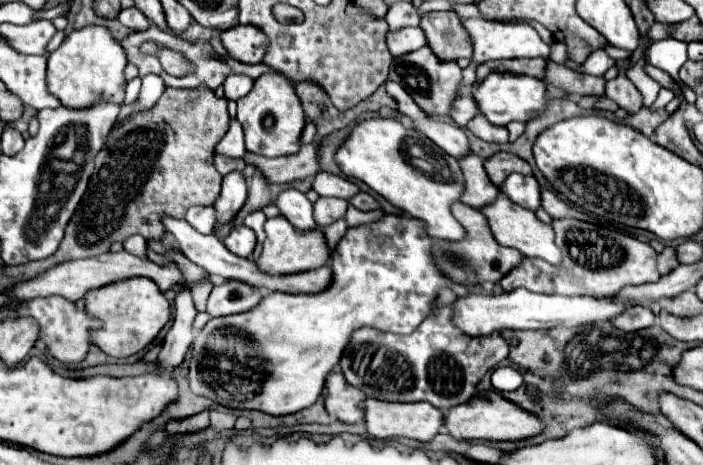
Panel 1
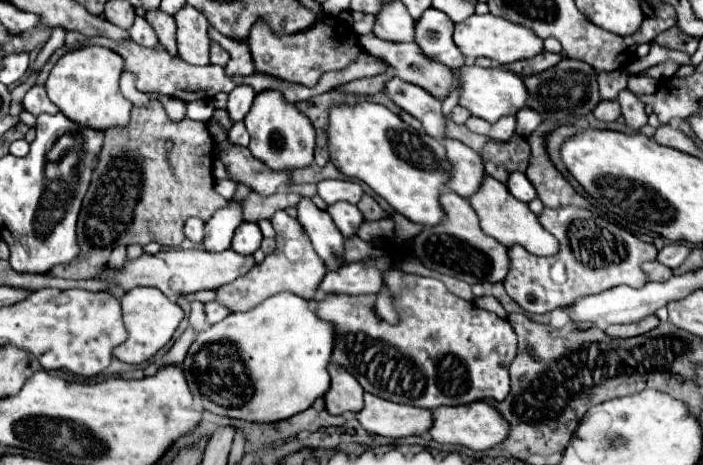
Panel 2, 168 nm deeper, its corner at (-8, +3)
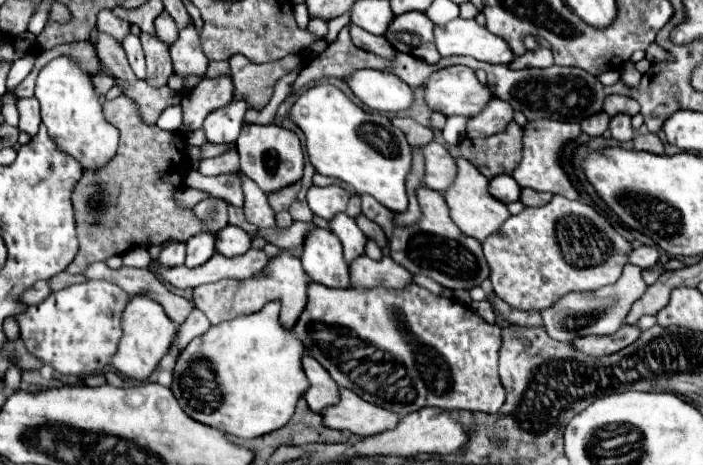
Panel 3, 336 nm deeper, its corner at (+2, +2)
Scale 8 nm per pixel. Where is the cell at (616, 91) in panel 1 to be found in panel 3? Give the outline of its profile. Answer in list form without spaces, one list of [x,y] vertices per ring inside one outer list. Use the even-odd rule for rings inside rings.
[[[617,115],[611,119],[611,135],[617,141],[631,141],[633,139],[633,129],[631,129],[631,117],[629,115]]]

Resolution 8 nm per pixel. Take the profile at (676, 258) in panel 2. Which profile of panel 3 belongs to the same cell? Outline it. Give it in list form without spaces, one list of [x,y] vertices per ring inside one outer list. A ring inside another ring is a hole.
[[[643,245],[643,247],[637,247],[637,249],[631,251],[629,261],[631,261],[633,265],[639,265],[641,269],[643,269],[643,267],[653,267],[655,263],[659,263],[659,251],[657,251],[655,247]]]

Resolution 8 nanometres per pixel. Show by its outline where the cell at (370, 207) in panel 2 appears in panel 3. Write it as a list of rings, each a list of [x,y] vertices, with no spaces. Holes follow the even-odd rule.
[[[361,213],[361,215],[357,215],[357,217],[355,217],[355,221],[357,221],[359,229],[361,229],[367,237],[371,237],[371,239],[375,239],[375,241],[377,241],[377,245],[379,245],[379,247],[383,247],[383,245],[387,243],[383,229],[381,229],[375,221],[369,221],[363,213]]]

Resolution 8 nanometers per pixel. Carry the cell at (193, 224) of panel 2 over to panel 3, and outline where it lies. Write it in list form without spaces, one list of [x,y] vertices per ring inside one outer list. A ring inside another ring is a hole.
[[[169,243],[167,247],[163,247],[161,255],[157,257],[161,265],[173,267],[173,265],[181,265],[185,261],[185,243]]]

